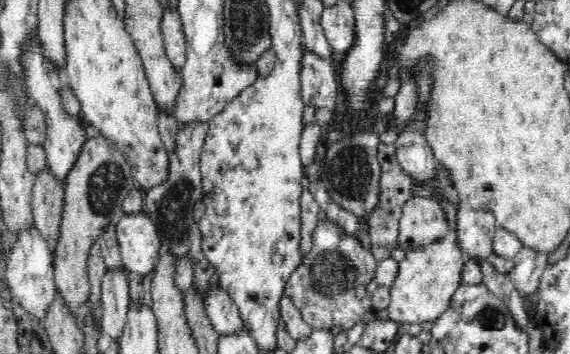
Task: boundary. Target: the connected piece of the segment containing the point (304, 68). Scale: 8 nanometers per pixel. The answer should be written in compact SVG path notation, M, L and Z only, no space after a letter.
M305 49L304 54L301 55L301 94L304 104L306 106L314 105L316 108L326 107L330 110L336 108L336 101L338 101L338 81L336 81L336 74L330 62L319 58L316 54L312 54L310 50Z

